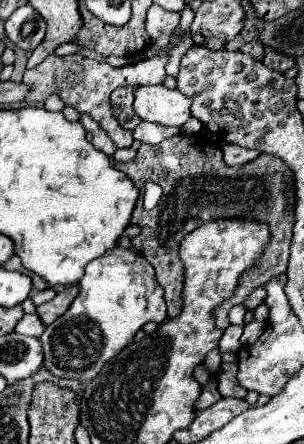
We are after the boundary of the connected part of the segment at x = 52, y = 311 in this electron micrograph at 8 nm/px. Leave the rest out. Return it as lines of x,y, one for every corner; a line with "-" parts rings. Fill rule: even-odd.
76,284
66,286
66,288
62,288
62,290
56,294
56,298
52,298
52,300
46,302
46,304
40,304
36,312
40,314
42,322
48,326
48,324
52,324
56,318
60,318
60,316
70,308
70,304
74,302
76,296
78,296
78,286
76,286

